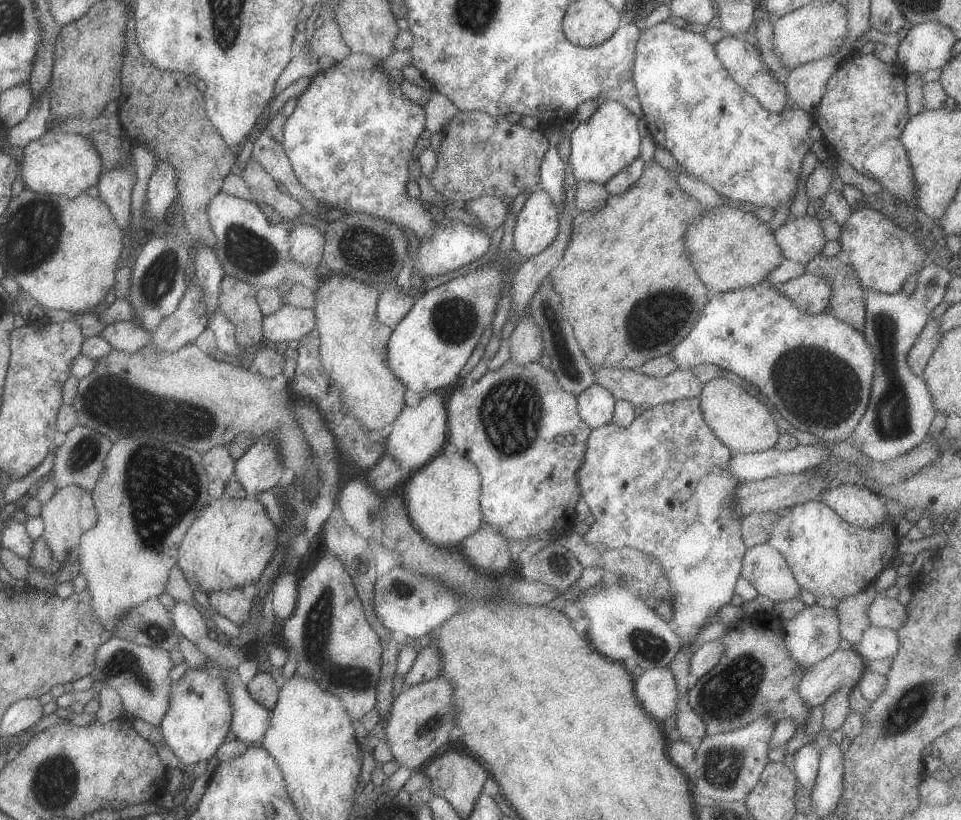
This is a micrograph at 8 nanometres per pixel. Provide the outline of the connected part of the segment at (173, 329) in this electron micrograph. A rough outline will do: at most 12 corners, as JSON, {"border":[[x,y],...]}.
{"border":[[187,284],[154,330],[156,352],[176,352],[207,329],[204,290]]}

